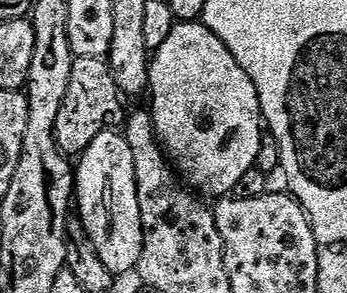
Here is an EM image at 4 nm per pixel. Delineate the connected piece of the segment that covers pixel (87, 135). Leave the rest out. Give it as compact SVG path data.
M75 58L68 90L64 92L64 102L54 124L54 139L59 150L67 156L81 156L100 132L117 127L123 121L122 101L123 95L110 74L106 58Z

